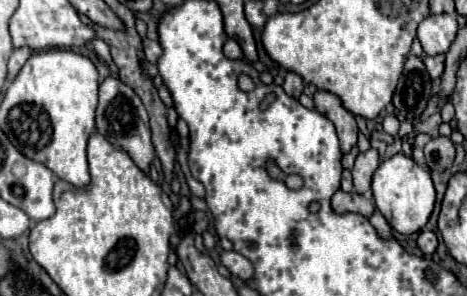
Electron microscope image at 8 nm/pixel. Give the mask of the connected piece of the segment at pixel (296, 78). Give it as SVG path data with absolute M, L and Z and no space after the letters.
M287 72L285 76L285 82L283 82L283 90L293 96L293 98L299 98L301 92L303 92L303 78L295 72Z

